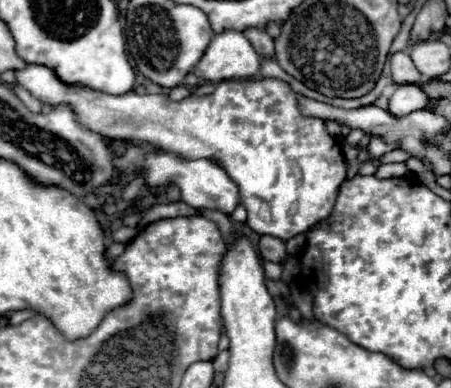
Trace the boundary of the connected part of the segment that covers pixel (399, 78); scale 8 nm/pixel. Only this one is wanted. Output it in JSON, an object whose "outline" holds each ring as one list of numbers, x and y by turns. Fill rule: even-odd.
{"outline":[[395,52,391,56,391,74,397,84,419,84,421,82,421,74,415,68,407,52]]}

